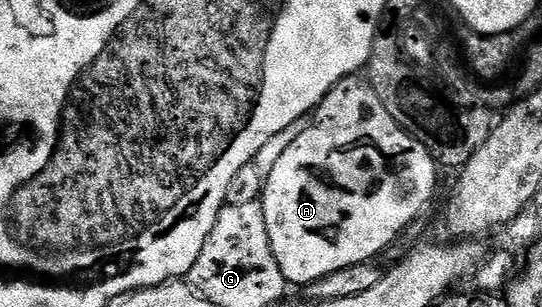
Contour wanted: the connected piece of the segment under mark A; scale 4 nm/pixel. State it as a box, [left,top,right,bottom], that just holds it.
[262,75,438,287]

